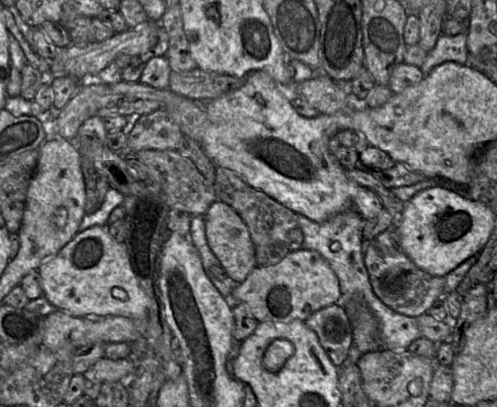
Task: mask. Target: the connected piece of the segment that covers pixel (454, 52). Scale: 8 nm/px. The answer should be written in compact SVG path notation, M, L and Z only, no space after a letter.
M467 31L453 36L440 35L435 47L427 53L426 60L419 68L425 75L445 62L468 66Z

